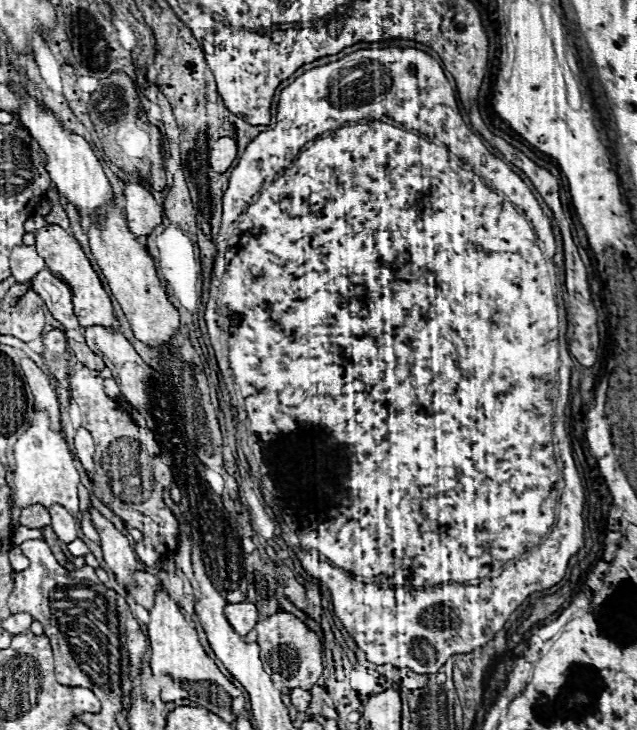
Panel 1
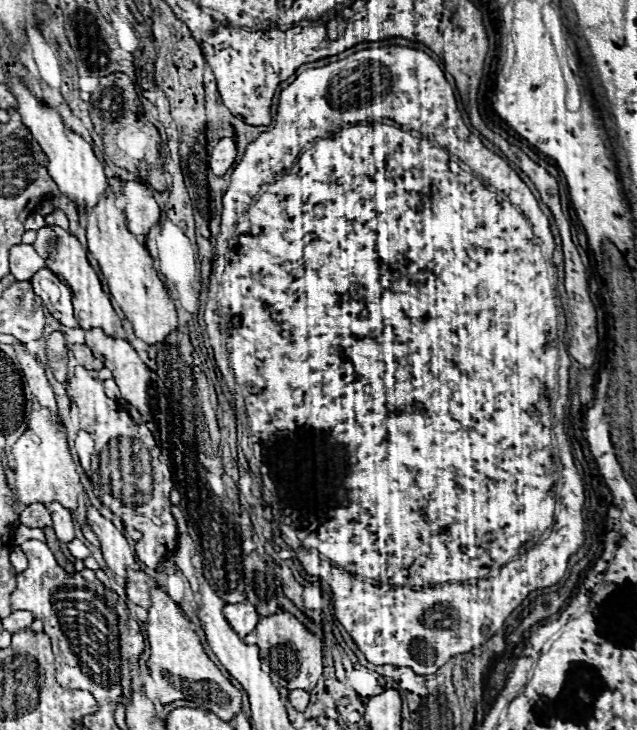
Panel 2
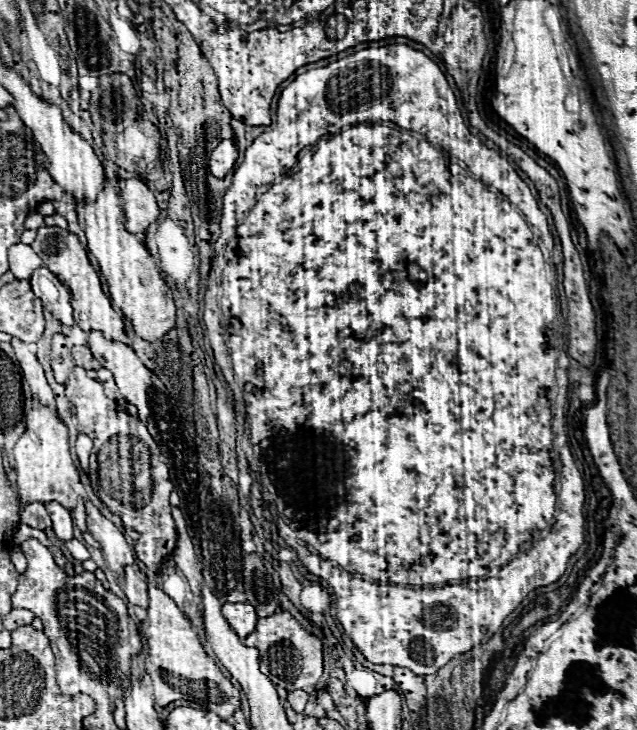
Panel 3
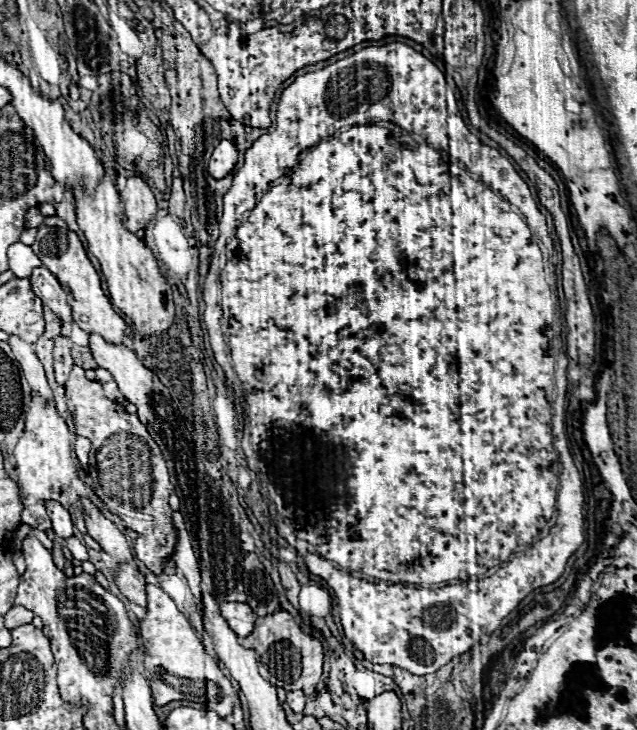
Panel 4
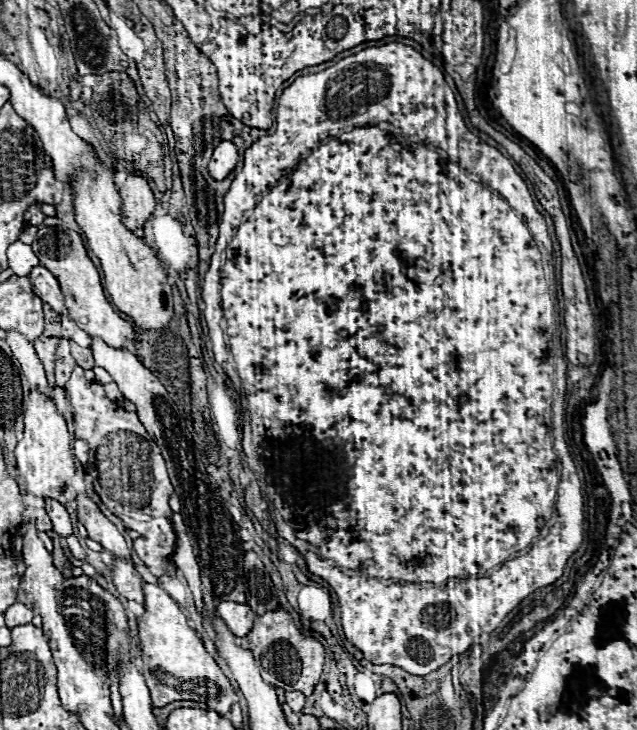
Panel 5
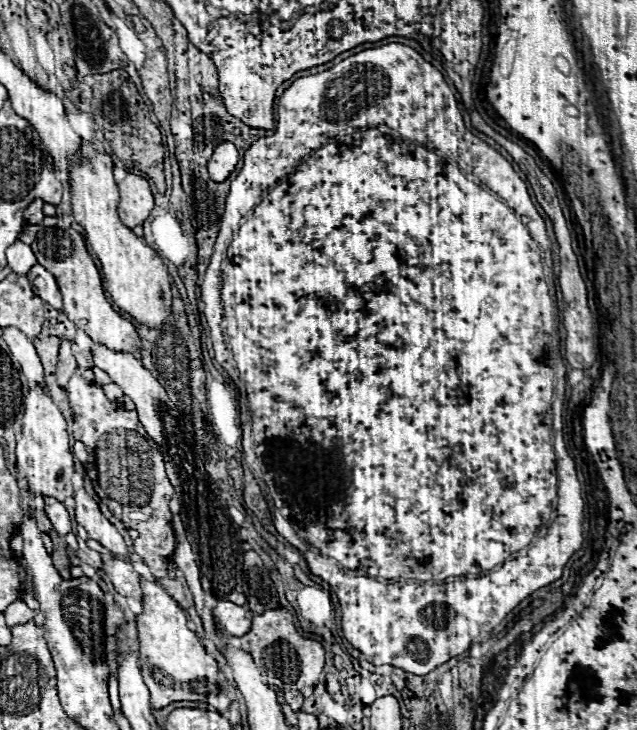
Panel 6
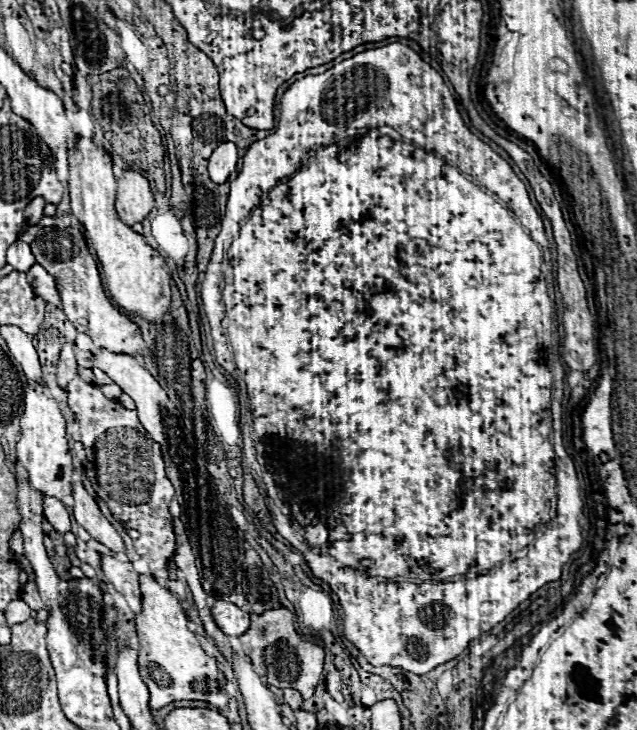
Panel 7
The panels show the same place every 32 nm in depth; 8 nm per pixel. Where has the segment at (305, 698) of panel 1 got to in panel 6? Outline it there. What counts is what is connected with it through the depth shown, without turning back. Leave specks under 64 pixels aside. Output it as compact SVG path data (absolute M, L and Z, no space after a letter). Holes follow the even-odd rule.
M284 690L284 698L286 698L286 704L288 704L294 712L300 712L302 702L304 702L304 696L302 696L298 690Z

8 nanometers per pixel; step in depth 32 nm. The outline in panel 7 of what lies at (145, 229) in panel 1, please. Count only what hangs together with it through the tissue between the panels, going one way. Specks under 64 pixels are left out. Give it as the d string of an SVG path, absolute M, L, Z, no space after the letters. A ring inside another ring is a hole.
M124 170L122 178L118 180L118 192L116 192L118 216L128 226L134 226L136 222L142 222L152 208L154 208L154 196L150 192L148 180L134 170Z

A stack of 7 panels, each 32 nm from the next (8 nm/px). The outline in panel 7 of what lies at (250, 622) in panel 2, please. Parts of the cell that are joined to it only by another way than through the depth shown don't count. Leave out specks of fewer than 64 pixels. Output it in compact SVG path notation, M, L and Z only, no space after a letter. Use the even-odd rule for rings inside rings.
M216 600L210 608L210 614L216 622L216 626L228 634L228 636L240 636L248 630L250 626L250 614L242 612L236 604L232 602L224 602L224 600Z

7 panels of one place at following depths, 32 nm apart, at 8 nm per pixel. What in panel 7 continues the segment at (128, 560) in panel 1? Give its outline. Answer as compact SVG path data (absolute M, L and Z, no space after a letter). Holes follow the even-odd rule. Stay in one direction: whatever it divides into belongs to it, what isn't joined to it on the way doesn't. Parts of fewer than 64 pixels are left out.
M76 484L72 490L74 496L74 518L76 522L96 540L100 540L106 548L114 552L124 552L124 542L114 526L104 518L96 500L84 490L82 484Z

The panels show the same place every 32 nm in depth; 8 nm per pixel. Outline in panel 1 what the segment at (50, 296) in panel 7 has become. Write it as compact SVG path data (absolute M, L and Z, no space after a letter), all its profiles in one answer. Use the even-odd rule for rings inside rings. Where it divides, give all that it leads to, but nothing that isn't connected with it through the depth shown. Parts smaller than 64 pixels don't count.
M44 268L32 278L32 288L42 296L46 308L62 326L66 326L68 330L78 328L78 320L72 312L72 292L62 280L58 280L48 268Z

